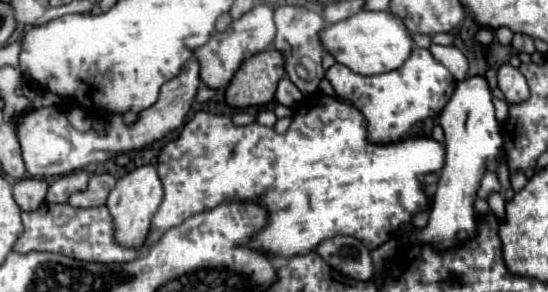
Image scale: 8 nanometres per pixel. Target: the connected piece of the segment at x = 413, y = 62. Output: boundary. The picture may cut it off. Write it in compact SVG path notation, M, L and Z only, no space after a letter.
M414 48L406 58L406 64L394 72L360 76L342 64L334 64L326 72L326 78L334 86L334 92L352 92L348 100L362 112L362 116L366 116L366 130L374 144L394 144L402 140L414 122L438 116L456 88L454 76L422 48Z

